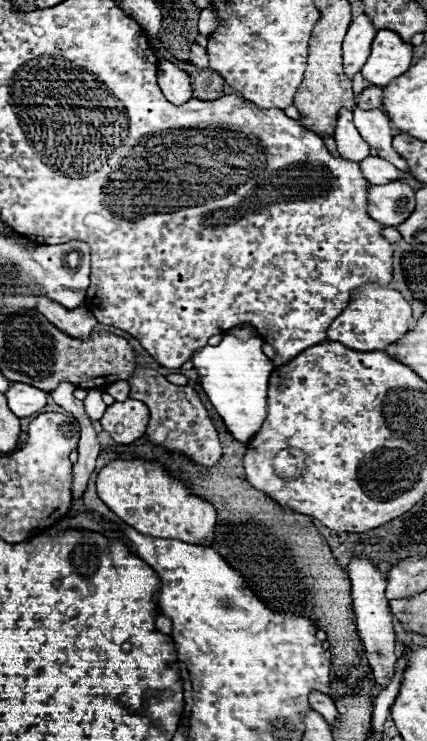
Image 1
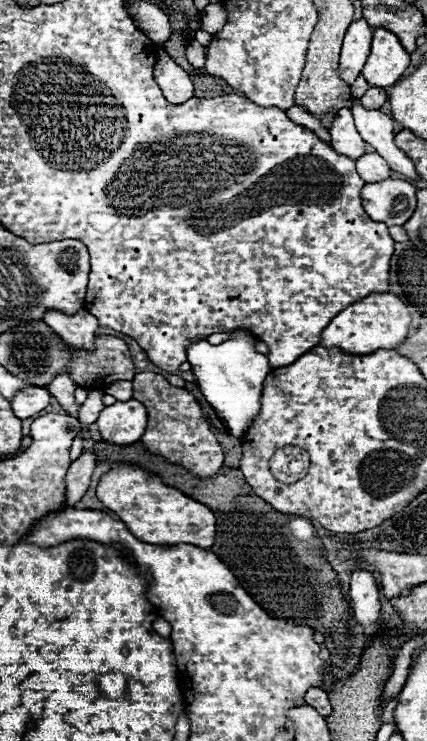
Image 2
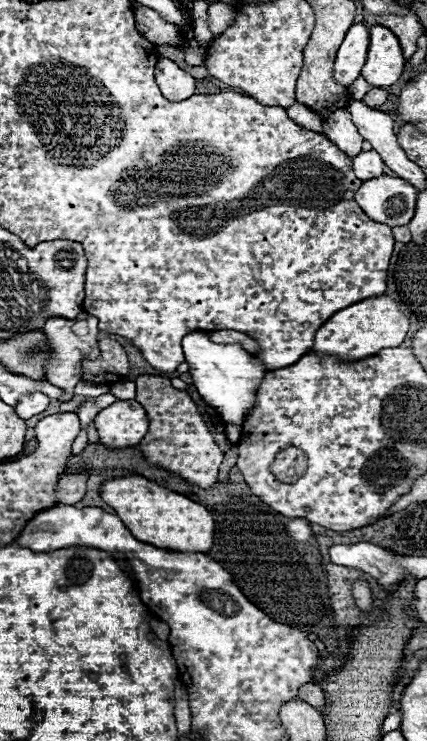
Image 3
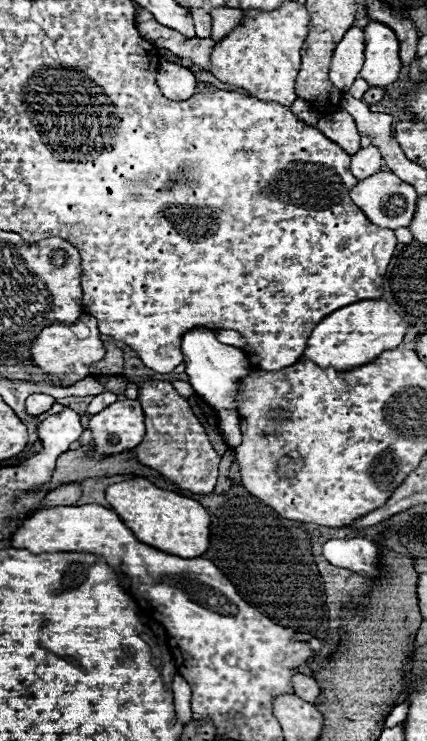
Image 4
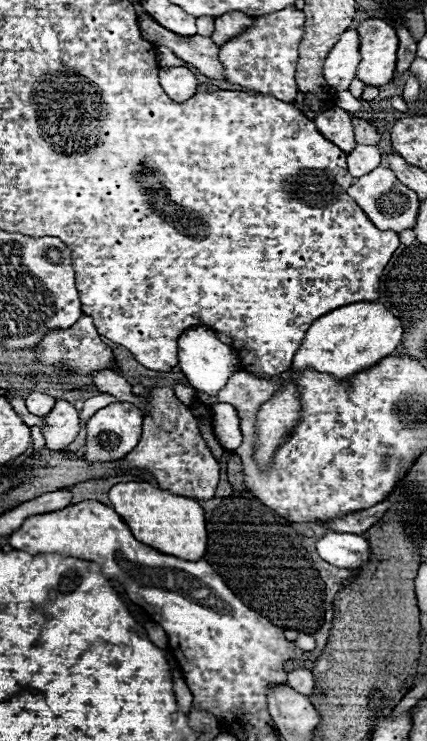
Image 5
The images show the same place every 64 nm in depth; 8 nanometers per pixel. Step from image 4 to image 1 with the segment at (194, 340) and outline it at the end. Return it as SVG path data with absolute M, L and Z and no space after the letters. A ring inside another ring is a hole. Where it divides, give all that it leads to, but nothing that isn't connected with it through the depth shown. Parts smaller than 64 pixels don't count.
M226 334L218 346L204 346L190 358L208 400L238 442L250 440L250 436L258 432L262 420L266 418L266 390L274 364L262 352L262 344L262 338L250 338L248 342L242 342L240 338Z

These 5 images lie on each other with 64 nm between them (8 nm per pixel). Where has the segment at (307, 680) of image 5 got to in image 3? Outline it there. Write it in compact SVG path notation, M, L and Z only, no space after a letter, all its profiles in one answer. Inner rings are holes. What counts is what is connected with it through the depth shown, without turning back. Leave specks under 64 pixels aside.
M308 682L308 684L302 684L300 686L300 698L308 704L312 704L314 708L322 708L324 706L324 692L318 684L314 682Z

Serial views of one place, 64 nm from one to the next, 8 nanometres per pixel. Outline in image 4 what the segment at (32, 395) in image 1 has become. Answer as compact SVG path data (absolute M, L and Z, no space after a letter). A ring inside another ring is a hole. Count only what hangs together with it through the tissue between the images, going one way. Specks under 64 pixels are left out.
M48 394L28 396L28 398L26 398L26 412L28 412L30 416L40 416L40 414L44 414L46 410L50 410L54 402L56 402L56 400L54 400L52 396L48 396Z

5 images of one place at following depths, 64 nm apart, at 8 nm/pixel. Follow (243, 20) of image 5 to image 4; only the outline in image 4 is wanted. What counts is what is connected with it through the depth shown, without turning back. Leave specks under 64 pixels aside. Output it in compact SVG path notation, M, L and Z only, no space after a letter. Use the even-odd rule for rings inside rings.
M236 8L212 10L212 38L214 40L226 38L226 34L230 34L230 30L234 30L242 18L244 18L244 12Z

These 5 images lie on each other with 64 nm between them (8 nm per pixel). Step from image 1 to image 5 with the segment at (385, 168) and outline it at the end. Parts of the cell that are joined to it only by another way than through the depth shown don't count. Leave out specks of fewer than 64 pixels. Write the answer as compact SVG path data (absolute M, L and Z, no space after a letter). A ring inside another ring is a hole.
M356 144L354 150L348 154L348 172L358 178L364 176L366 172L374 170L380 166L382 154L376 146L366 146L366 144Z

